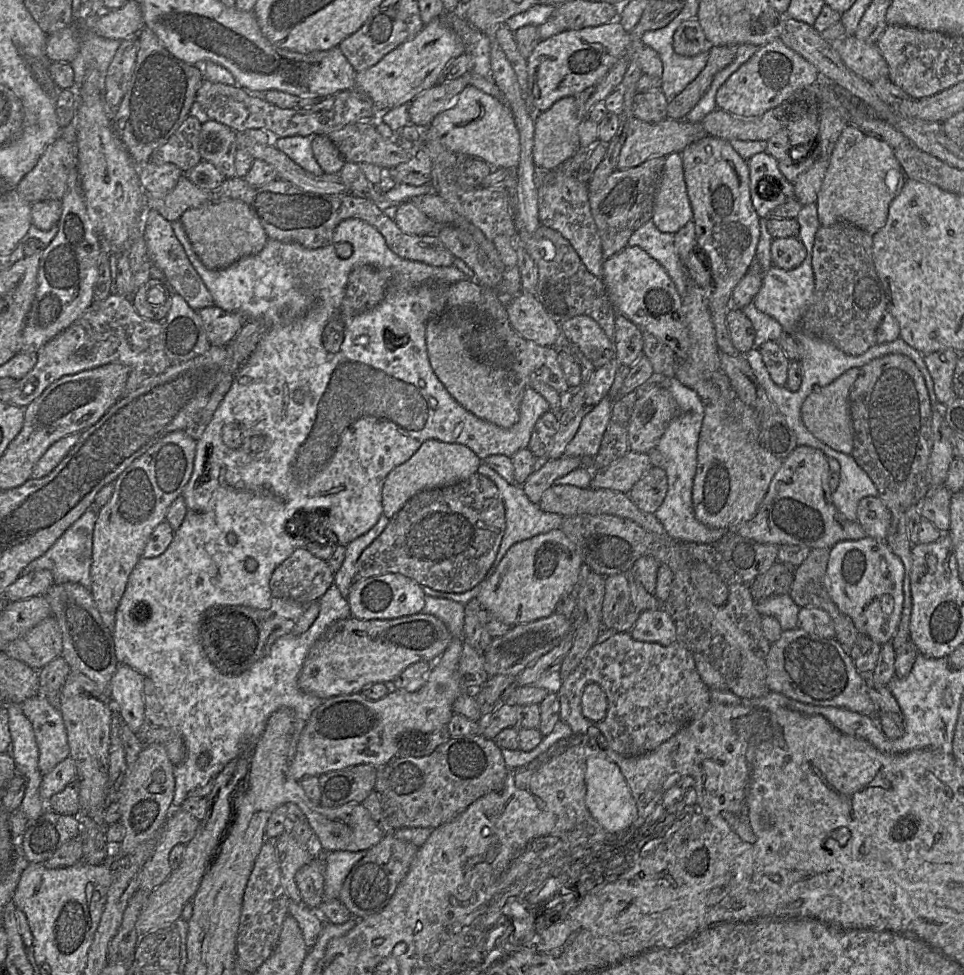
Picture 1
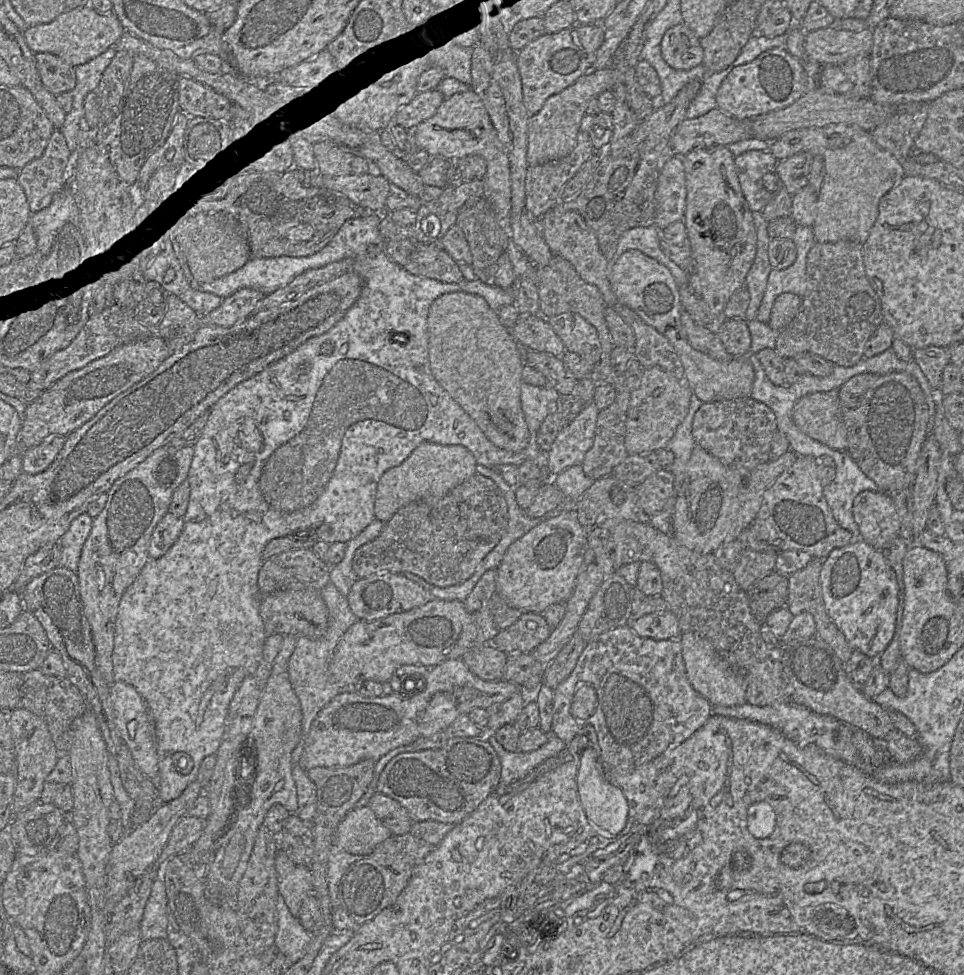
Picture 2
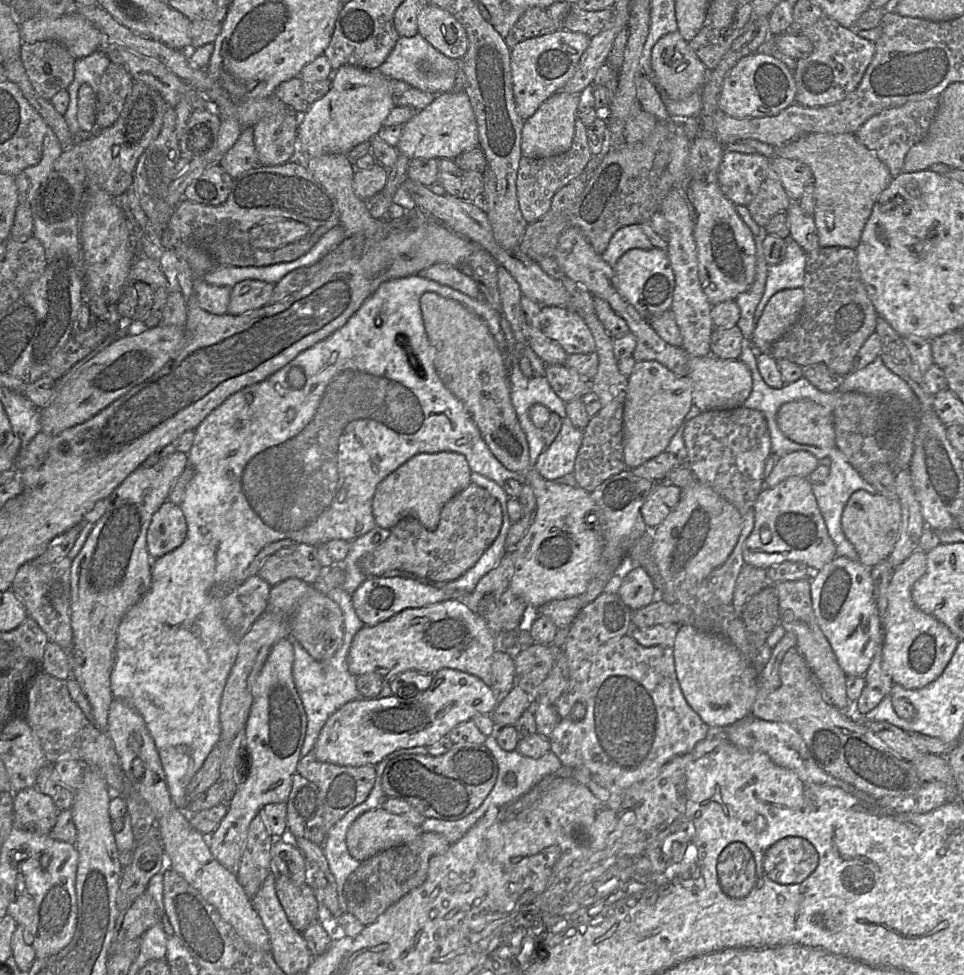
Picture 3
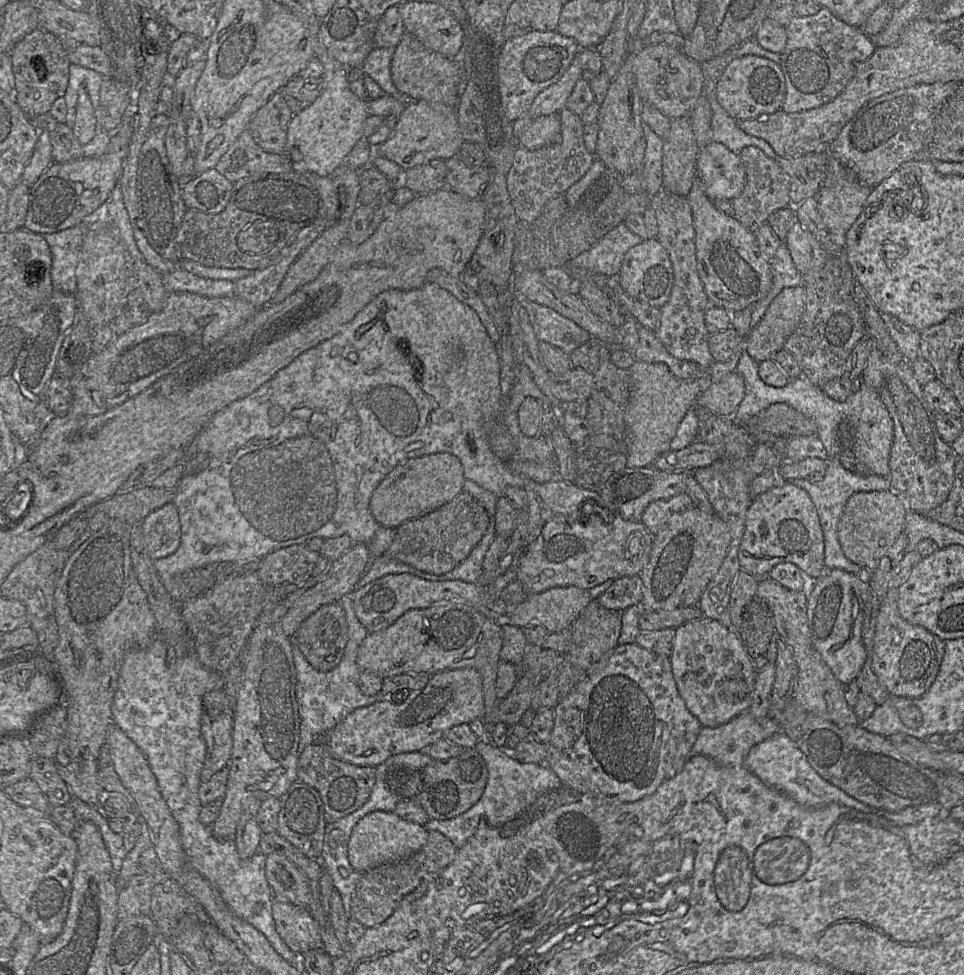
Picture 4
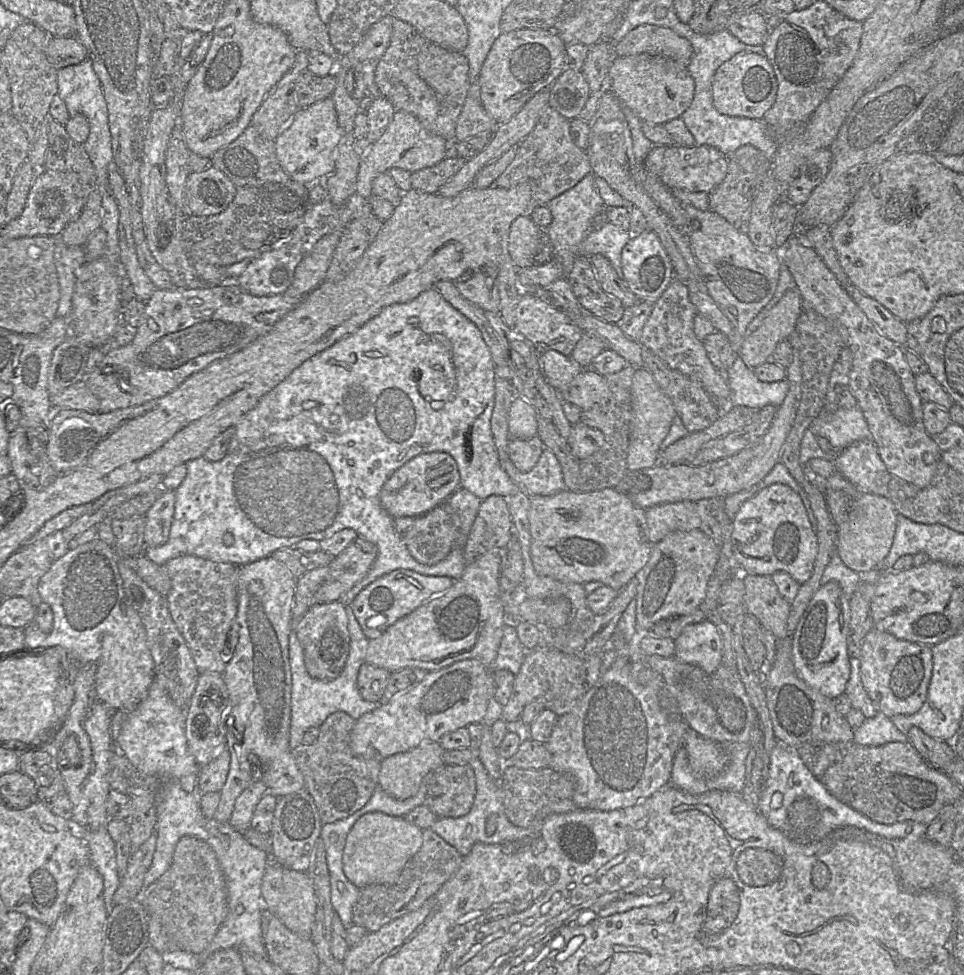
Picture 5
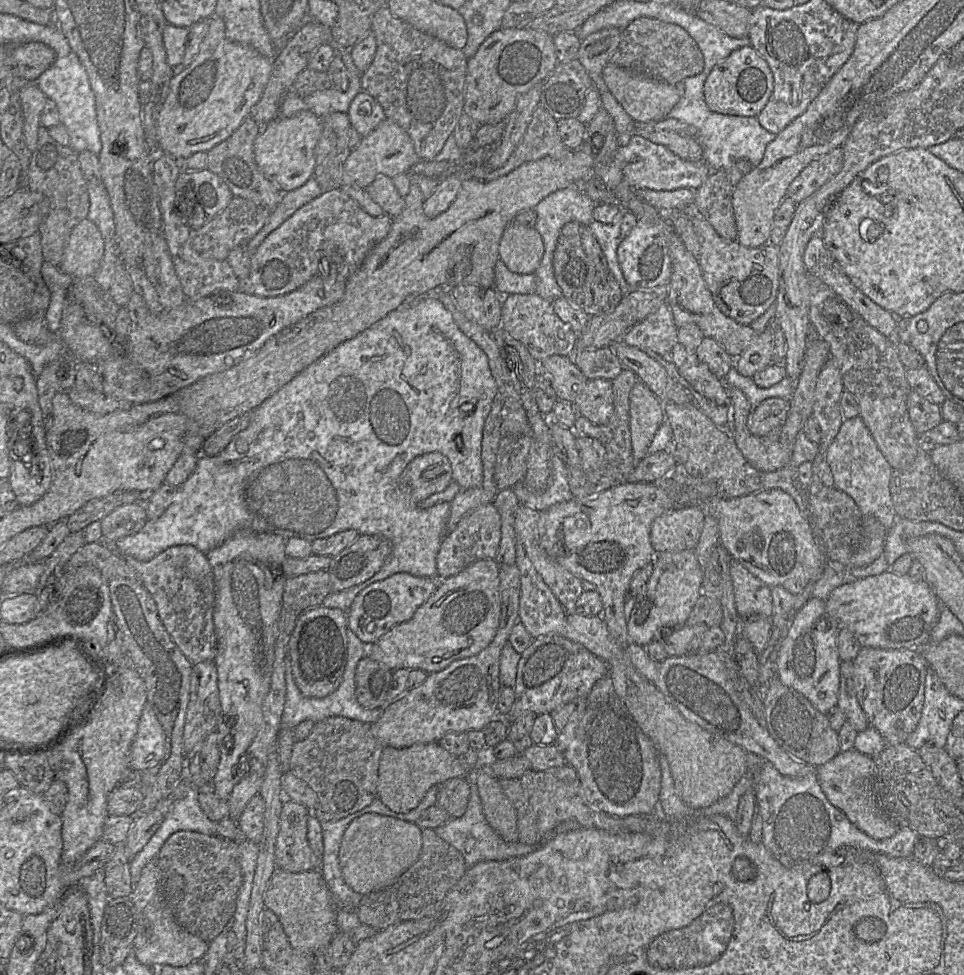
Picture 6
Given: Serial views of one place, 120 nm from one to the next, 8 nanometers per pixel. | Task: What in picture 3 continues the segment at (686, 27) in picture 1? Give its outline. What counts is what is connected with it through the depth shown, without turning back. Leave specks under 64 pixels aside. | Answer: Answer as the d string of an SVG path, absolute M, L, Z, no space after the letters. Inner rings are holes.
M678 31L668 33L656 42L651 52L651 66L656 76L656 85L672 100L685 99L701 90L709 72Z

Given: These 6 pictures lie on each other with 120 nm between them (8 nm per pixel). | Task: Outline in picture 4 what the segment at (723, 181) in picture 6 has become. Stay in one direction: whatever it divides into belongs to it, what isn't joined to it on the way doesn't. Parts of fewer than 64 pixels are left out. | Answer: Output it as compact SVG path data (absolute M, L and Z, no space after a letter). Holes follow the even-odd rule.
M755 146L744 147L739 153L746 174L745 186L736 198L729 200L734 210L734 218L748 231L755 233L775 211L790 206L786 175L775 159L769 158Z

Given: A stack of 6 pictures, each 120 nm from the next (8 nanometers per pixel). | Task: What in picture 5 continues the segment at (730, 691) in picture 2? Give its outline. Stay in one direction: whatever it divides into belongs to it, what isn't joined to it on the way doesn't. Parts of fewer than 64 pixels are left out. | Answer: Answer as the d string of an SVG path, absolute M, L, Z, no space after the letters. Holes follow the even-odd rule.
M708 619L687 625L675 640L674 657L707 673L715 672L722 659L722 638L717 626Z

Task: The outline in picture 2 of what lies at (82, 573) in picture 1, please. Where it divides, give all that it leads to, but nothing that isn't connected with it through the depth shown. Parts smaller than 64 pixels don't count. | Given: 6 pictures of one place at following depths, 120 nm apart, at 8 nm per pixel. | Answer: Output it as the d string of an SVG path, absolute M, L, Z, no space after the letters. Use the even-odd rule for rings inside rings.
M82 513L70 523L69 528L59 540L61 548L60 566L76 573L82 547L91 531L93 518Z

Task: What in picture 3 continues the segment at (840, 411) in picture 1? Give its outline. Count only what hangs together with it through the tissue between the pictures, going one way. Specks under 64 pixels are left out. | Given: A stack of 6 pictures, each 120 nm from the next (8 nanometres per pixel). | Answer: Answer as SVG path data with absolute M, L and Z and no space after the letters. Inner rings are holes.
M809 399L784 403L777 411L776 423L790 440L819 448L834 448L833 411Z

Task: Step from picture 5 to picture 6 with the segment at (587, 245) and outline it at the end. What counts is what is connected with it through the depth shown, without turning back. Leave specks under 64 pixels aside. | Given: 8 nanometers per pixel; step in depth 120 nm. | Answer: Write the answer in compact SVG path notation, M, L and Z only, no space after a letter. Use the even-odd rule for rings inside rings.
M621 208L611 223L602 223L593 220L589 227L605 255L610 272L618 282L623 294L627 294L632 288L623 275L617 256L618 245L624 237L620 230L620 223L624 213L624 209Z

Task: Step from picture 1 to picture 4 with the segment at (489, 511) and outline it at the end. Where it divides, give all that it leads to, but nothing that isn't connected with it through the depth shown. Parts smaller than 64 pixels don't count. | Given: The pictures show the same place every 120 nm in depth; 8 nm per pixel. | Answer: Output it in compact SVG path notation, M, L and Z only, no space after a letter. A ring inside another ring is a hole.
M462 491L433 512L403 523L384 555L425 573L443 575L461 562L481 541L489 525L484 507L471 494Z

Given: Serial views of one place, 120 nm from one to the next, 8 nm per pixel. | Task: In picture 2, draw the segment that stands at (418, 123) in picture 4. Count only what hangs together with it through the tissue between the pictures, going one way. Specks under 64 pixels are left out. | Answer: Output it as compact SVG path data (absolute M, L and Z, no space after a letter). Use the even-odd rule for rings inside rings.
M468 90L445 98L436 113L417 125L413 133L419 149L424 150L431 157L442 157L453 162L469 155L484 158L487 169L482 179L483 197L490 203L498 219L505 222L508 229L511 211L509 159L480 97L473 90Z

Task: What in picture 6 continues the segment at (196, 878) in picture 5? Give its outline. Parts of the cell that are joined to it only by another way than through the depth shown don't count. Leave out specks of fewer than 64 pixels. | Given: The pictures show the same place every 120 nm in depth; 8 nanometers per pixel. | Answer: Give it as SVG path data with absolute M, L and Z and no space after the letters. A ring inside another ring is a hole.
M192 831L172 834L157 856L158 891L176 922L208 944L217 937L236 908L242 872L237 860L238 842Z

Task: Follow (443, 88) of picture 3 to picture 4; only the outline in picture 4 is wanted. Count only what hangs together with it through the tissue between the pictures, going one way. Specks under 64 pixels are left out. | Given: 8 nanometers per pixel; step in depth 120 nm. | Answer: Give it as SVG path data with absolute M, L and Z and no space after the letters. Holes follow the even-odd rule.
M395 47L374 48L361 65L361 69L379 85L385 94L407 104L411 101L397 90L391 78L391 60L394 52Z

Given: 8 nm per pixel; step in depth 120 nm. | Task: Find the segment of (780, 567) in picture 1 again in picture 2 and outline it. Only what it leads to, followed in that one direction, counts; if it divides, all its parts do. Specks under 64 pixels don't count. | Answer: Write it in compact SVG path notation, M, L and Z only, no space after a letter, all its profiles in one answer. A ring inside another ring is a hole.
M774 570L747 591L749 608L760 624L765 623L771 612L786 606L788 577Z

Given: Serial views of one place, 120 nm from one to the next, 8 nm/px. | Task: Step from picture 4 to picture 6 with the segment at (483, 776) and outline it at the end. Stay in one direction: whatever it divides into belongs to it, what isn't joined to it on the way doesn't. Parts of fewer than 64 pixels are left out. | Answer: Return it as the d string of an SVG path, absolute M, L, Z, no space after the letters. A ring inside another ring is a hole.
M450 778L438 785L435 805L445 810L452 818L459 818L466 812L469 798L468 778Z

